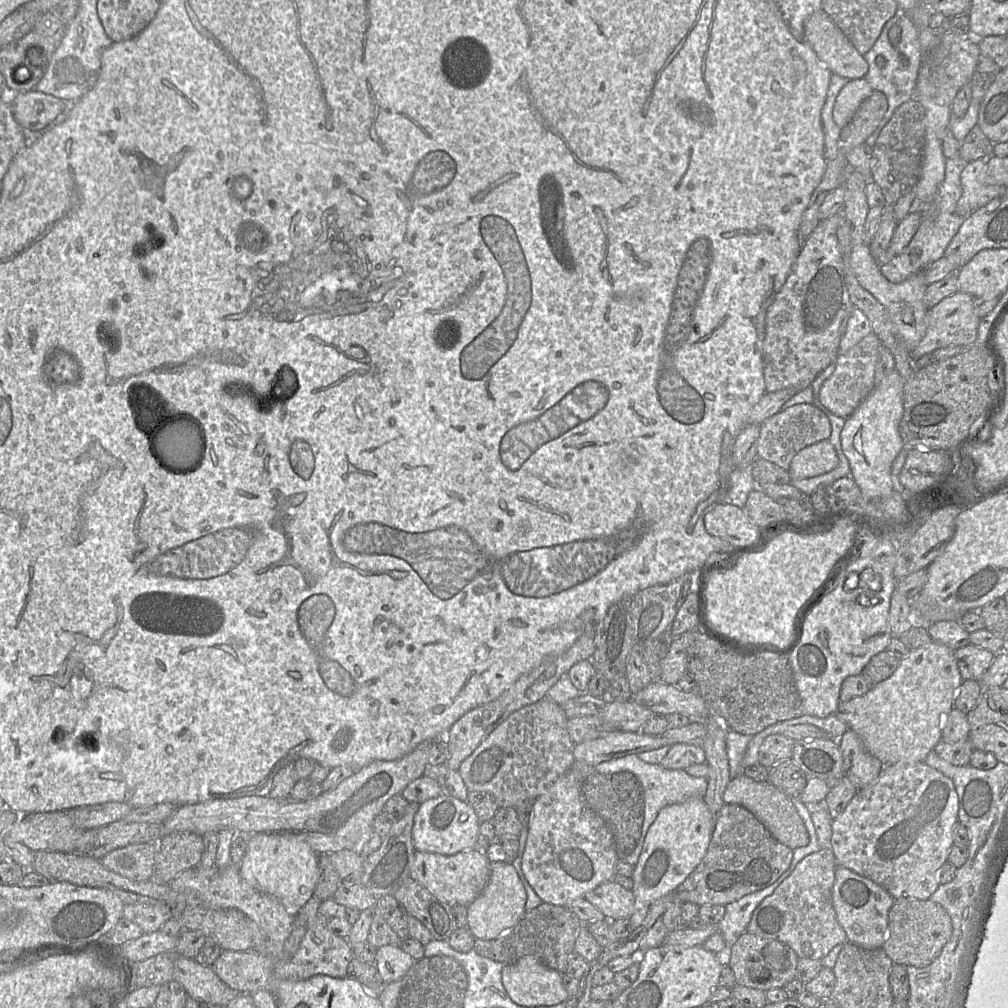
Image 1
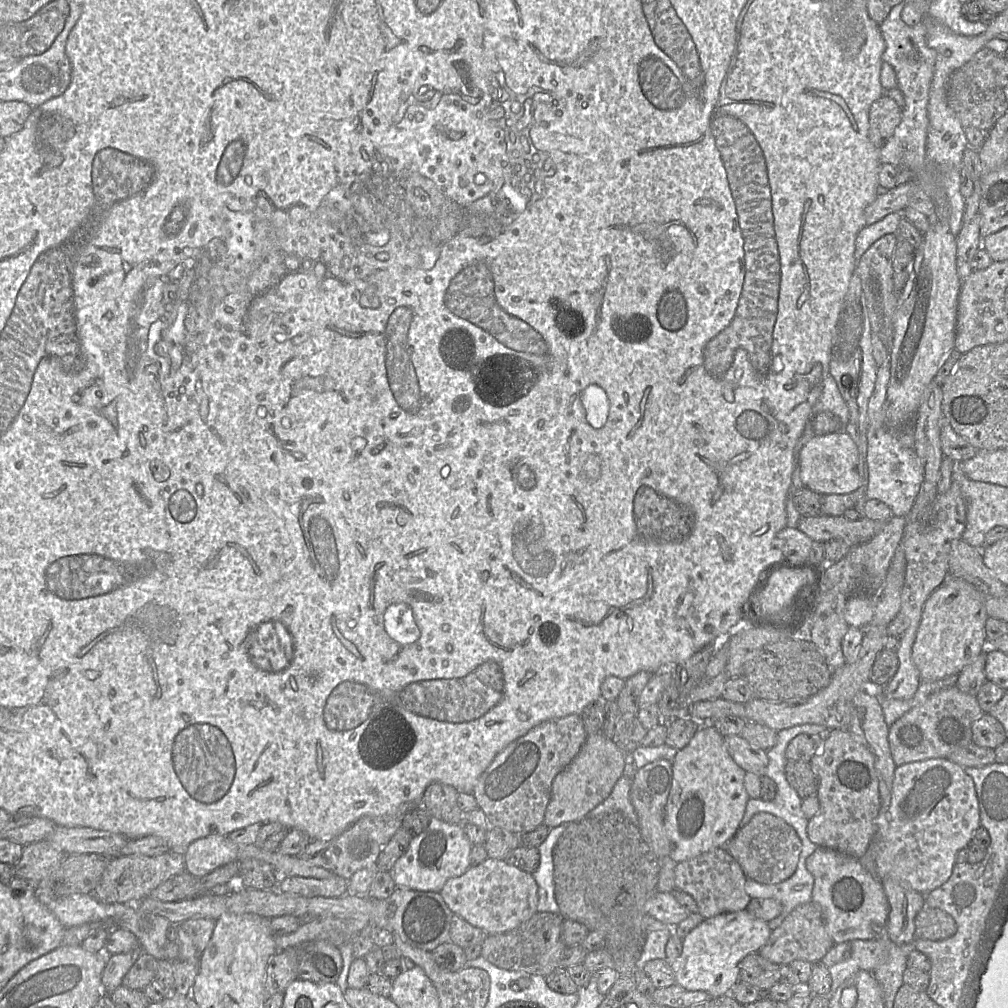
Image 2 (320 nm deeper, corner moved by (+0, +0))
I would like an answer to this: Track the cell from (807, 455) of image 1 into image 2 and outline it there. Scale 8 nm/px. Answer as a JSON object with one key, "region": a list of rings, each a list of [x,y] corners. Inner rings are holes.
{"region":[[[844,430],[815,435],[803,445],[797,459],[803,486],[816,493],[848,494],[861,485],[864,462],[859,460],[857,446]]]}

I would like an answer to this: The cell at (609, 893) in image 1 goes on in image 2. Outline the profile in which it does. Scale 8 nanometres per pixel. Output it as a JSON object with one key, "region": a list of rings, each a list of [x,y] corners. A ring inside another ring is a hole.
{"region":[[[658,891],[647,900],[644,912],[671,928],[690,915],[690,912],[677,902],[672,892]]]}

